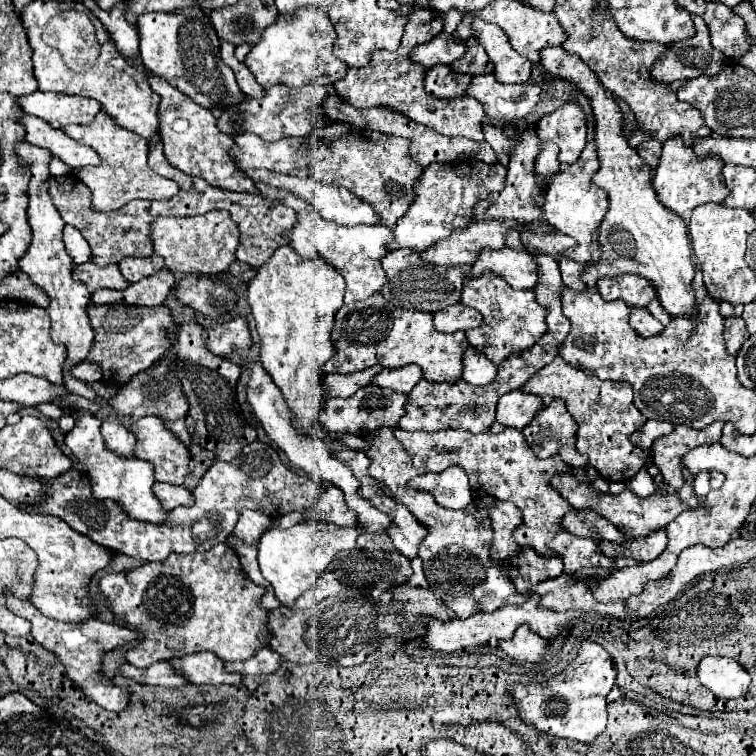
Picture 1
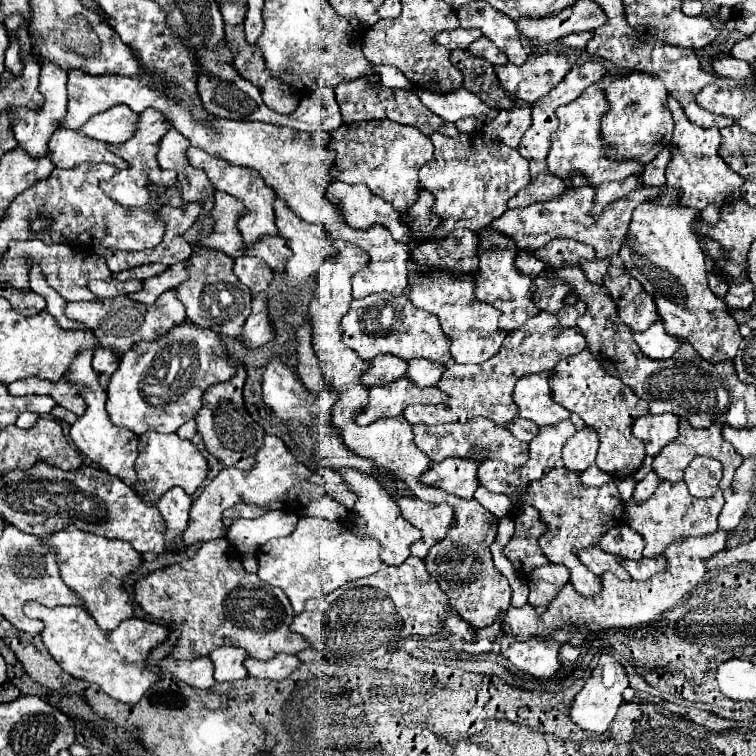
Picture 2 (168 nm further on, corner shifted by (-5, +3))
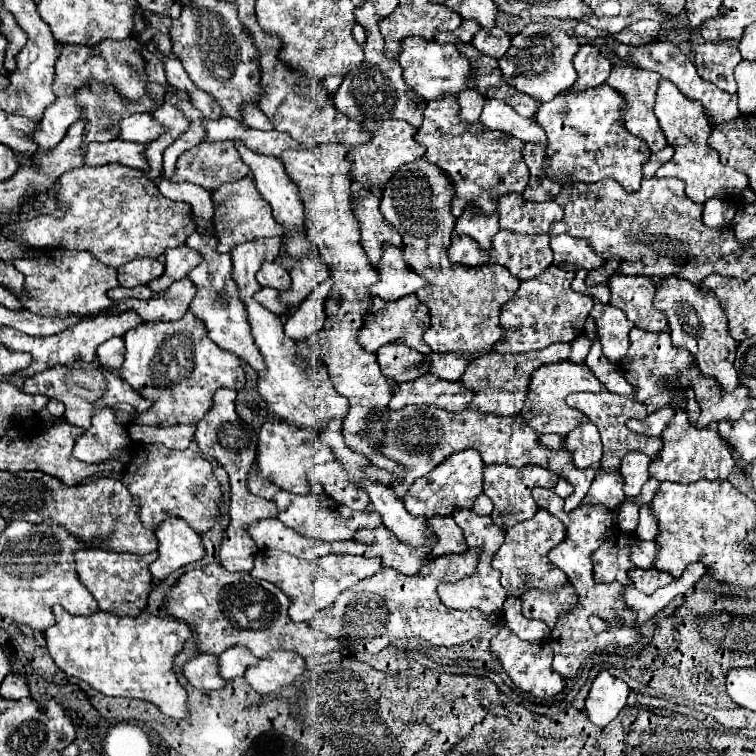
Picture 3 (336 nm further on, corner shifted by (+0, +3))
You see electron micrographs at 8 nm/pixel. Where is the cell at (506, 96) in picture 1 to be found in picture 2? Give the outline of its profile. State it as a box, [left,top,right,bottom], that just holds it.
[495,52,571,104]

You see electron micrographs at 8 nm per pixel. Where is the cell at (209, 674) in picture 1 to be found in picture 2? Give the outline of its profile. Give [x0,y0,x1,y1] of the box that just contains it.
[209,646,247,682]

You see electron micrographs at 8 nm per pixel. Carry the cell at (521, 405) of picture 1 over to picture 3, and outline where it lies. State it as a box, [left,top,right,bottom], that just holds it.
[520,360,604,436]

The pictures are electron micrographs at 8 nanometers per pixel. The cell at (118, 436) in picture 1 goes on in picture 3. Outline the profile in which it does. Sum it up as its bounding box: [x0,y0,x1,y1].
[116,312,244,426]

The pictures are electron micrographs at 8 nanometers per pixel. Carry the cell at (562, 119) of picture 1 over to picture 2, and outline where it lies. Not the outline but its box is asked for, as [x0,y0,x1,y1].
[547,84,643,186]

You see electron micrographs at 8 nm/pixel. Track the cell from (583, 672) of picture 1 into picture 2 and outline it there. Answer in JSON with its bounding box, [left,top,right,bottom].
[571,654,629,734]

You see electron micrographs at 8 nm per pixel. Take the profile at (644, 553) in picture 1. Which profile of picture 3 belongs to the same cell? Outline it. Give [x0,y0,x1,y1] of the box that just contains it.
[628,568,674,594]

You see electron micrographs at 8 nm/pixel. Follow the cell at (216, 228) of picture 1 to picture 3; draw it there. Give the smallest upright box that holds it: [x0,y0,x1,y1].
[210,176,284,254]

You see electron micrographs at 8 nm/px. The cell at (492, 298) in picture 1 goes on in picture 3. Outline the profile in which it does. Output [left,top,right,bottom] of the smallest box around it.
[454,210,500,252]

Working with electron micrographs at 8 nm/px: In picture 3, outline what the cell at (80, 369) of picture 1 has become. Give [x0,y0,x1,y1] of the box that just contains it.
[98,338,124,370]

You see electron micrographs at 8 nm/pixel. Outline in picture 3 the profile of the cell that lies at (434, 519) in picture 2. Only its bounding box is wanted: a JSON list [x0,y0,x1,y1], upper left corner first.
[426,514,466,558]

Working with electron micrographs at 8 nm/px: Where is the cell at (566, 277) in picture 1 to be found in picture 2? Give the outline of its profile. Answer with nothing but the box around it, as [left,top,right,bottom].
[581,260,609,284]

